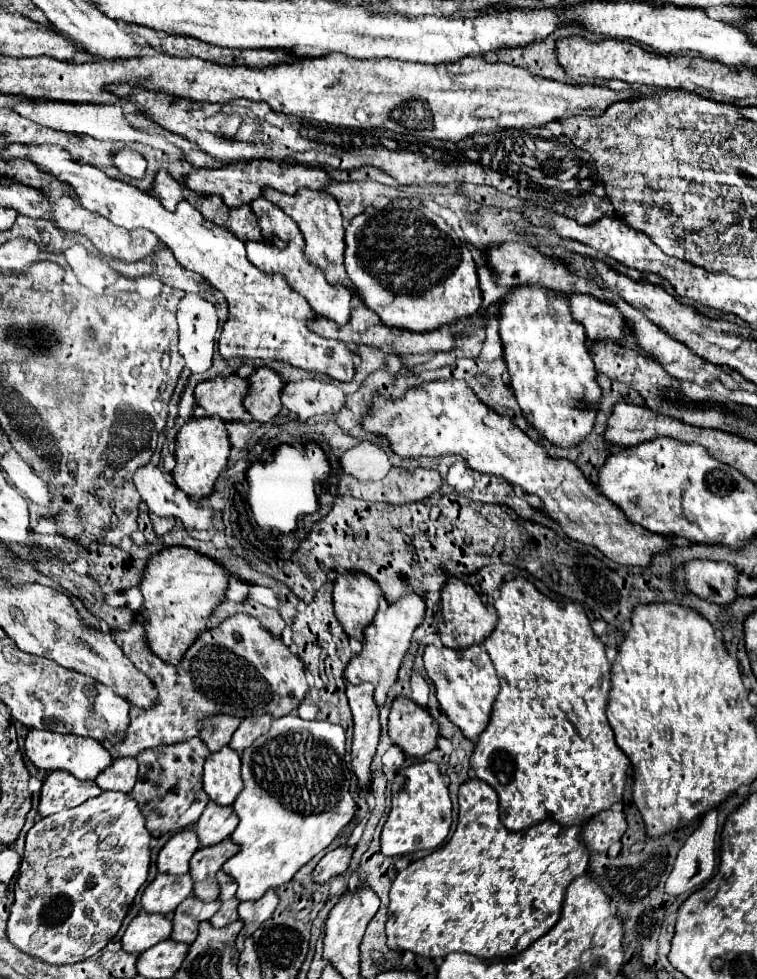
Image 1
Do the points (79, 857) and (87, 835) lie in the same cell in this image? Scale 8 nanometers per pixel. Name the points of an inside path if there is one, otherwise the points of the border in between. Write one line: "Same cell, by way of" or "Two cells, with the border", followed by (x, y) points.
Same cell, by way of (93, 850)

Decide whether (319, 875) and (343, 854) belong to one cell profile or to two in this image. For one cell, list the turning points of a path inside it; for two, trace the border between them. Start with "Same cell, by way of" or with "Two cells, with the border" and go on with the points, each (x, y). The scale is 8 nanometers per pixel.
Same cell, by way of (330, 865)

